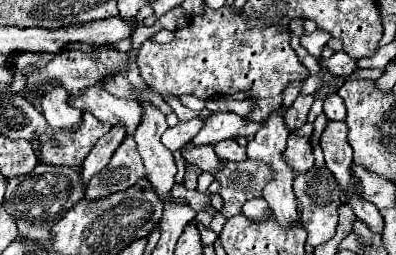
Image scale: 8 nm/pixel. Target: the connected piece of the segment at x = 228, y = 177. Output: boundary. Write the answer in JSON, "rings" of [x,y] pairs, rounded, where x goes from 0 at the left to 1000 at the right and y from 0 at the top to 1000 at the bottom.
{"rings":[[[465,569],[465,576],[460,576],[460,600],[465,600],[465,616],[470,616],[475,639],[490,631],[510,671],[525,671],[525,678],[540,686],[540,702],[556,718],[556,749],[551,749],[551,757],[556,757],[556,773],[561,773],[561,788],[566,788],[566,812],[556,820],[556,835],[561,835],[561,851],[571,851],[571,859],[581,859],[581,851],[611,835],[611,804],[616,804],[621,788],[646,780],[646,773],[662,773],[667,733],[692,702],[692,671],[687,671],[687,655],[682,655],[677,639],[641,631],[641,624],[616,624],[616,631],[601,631],[601,639],[591,639],[591,631],[566,631],[566,624],[556,624],[556,616],[540,600],[535,569],[505,569],[505,576]]]}

